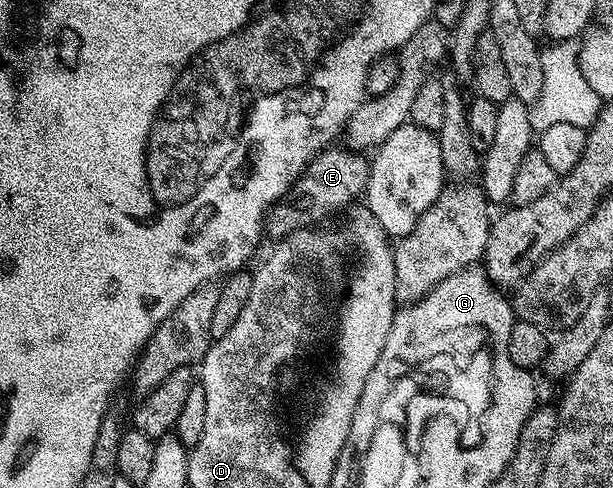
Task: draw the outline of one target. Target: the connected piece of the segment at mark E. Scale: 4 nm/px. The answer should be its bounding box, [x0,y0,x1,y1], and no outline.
[264,149,370,239]

